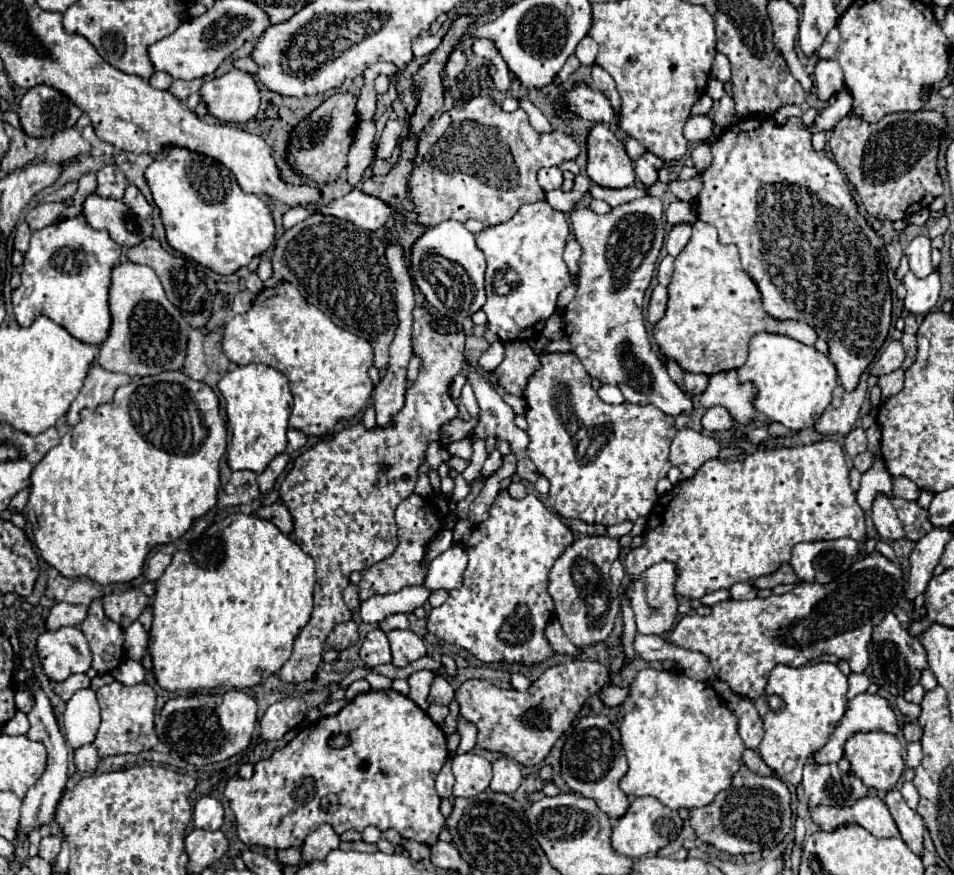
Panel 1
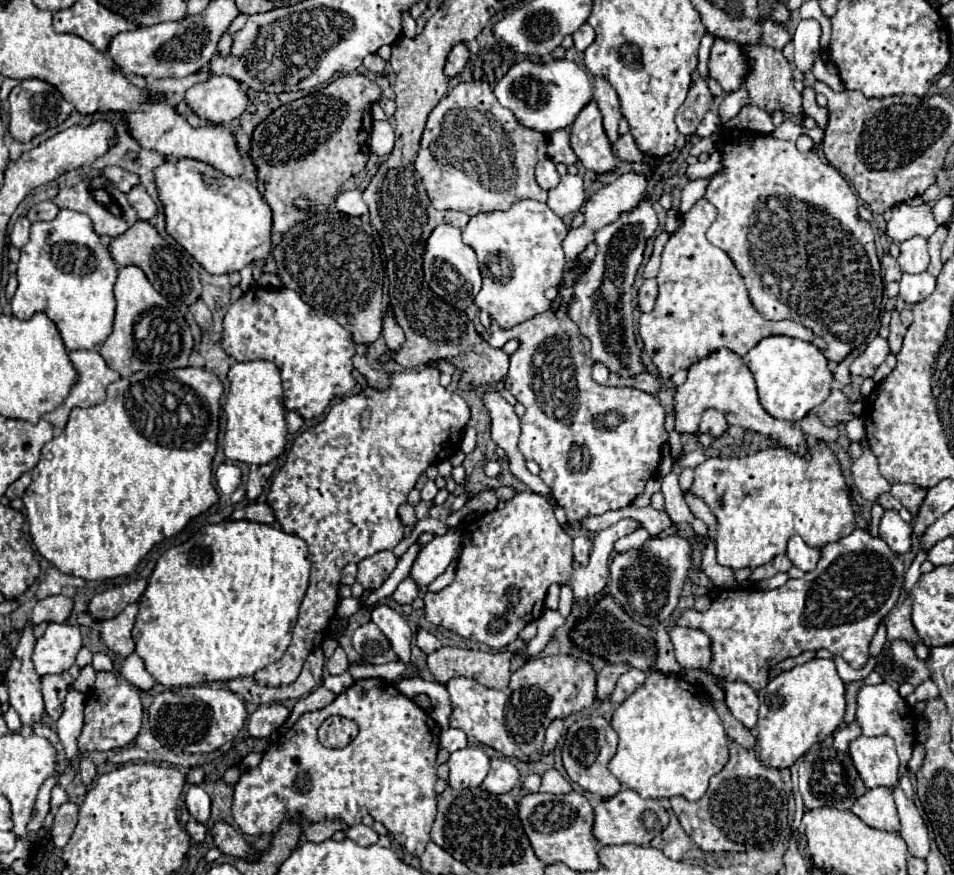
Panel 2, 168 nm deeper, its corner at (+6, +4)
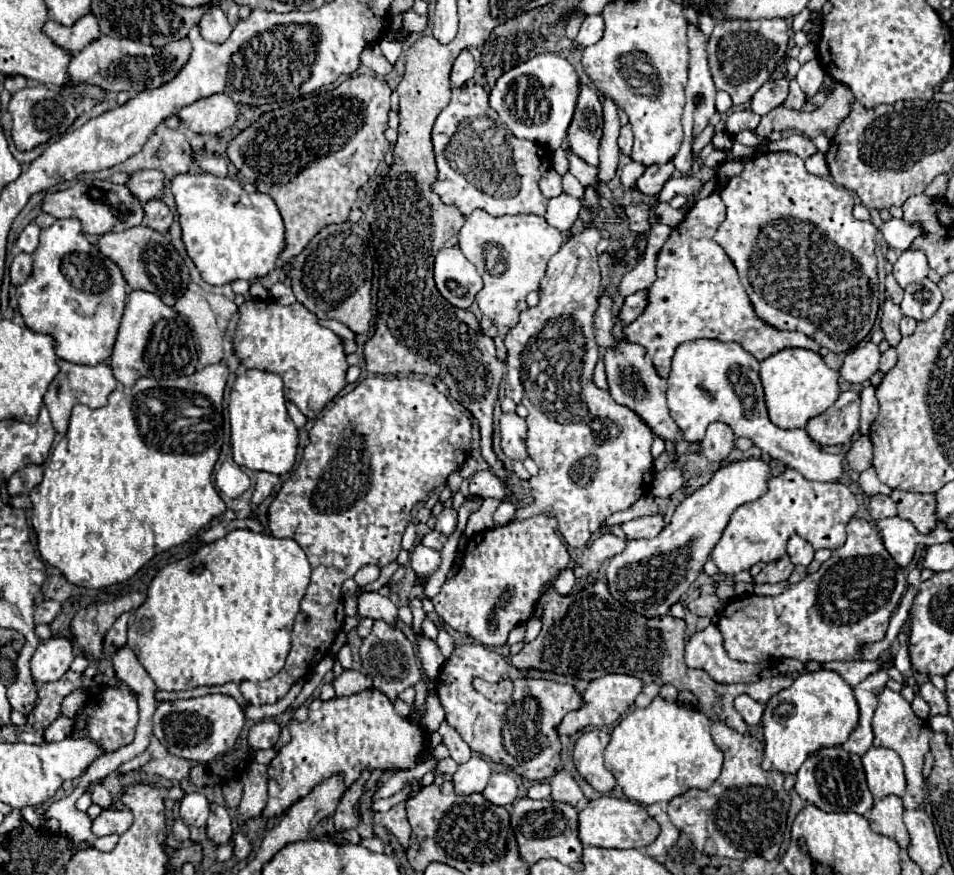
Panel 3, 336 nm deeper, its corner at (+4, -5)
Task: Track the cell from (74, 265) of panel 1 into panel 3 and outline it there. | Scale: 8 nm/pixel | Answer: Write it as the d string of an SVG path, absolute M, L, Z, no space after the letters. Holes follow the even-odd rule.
M75 218L57 220L53 226L43 228L41 244L31 254L31 258L33 258L33 272L21 286L17 286L19 312L27 328L31 328L33 332L53 334L57 344L55 352L59 358L67 362L81 362L91 366L105 362L111 356L119 320L123 316L125 300L127 300L127 284L123 280L119 266L109 258L103 258L99 250L89 244L89 240L81 230L81 224Z

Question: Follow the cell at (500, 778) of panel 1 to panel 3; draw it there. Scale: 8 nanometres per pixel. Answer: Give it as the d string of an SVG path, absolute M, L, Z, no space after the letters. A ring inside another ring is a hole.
M491 774L483 796L497 806L509 806L517 798L517 784L509 774Z

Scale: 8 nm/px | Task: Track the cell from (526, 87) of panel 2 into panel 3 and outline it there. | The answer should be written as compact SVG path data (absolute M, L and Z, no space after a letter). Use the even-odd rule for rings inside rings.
M539 54L521 66L505 72L491 90L489 104L517 138L537 142L547 150L557 150L567 136L579 94L575 68L557 54Z

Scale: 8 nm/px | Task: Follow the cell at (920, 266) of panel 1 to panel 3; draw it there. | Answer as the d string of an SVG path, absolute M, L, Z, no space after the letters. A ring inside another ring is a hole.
M905 250L899 260L893 264L893 276L897 278L901 288L907 288L913 282L921 282L927 278L929 264L921 250Z

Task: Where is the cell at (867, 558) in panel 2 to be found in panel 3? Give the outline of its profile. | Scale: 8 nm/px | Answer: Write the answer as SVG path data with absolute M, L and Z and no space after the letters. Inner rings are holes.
M853 518L847 526L847 540L833 556L821 564L815 574L807 574L801 582L789 584L779 596L741 596L725 604L719 616L717 628L723 634L723 646L729 658L749 664L777 664L785 658L801 662L831 662L831 660L863 660L863 646L879 642L885 636L891 614L897 610L899 600L905 592L907 580L903 568L885 550L877 530L859 518Z

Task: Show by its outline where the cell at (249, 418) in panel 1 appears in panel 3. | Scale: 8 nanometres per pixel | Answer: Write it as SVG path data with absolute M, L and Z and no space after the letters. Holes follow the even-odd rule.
M247 370L237 376L229 398L229 418L233 460L239 466L271 474L285 474L293 468L297 456L297 428L287 414L283 382L277 374Z

